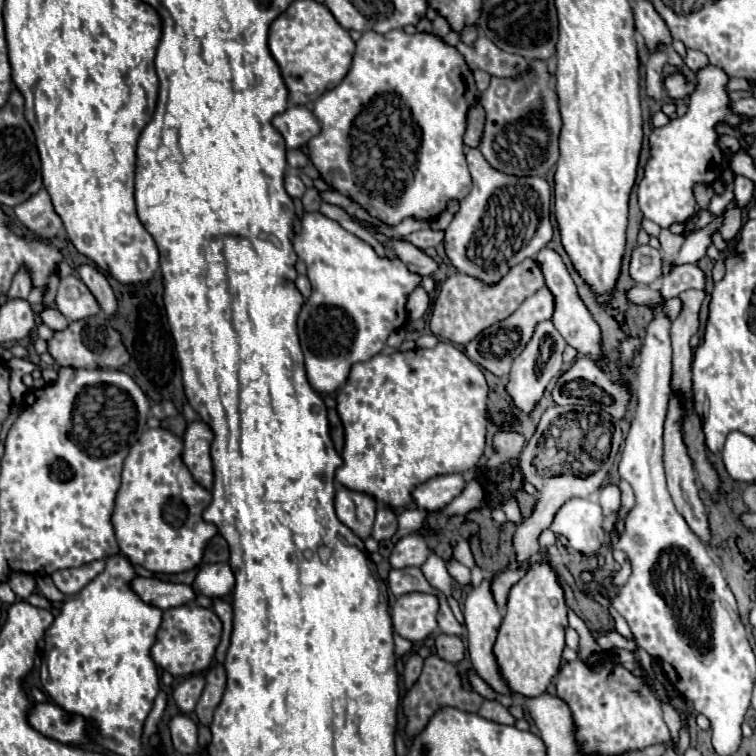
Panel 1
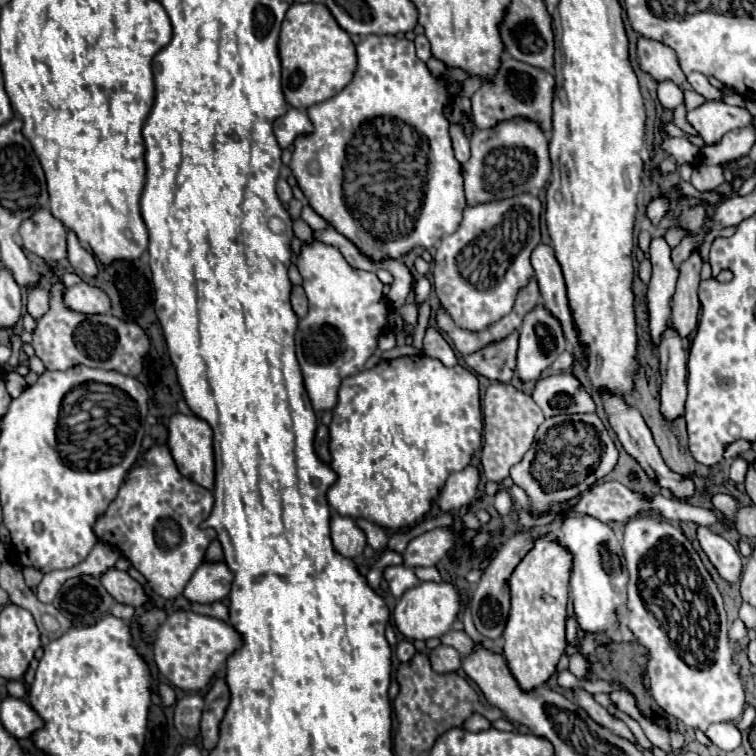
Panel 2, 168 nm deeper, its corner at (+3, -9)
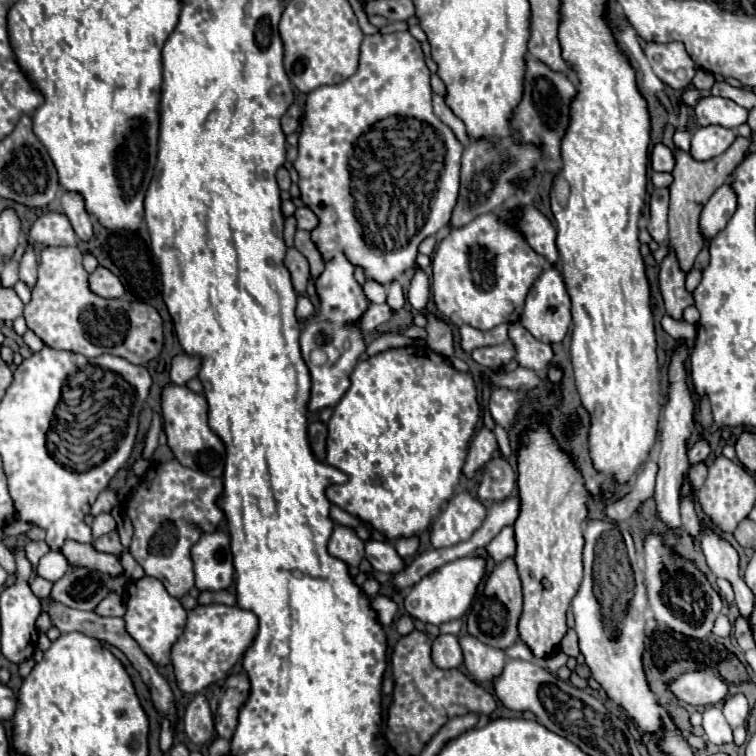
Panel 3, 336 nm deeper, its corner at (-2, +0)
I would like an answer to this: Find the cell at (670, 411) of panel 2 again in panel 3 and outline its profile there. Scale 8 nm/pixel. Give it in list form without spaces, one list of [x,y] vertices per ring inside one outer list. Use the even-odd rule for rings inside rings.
[[[670,253],[660,265],[660,291],[666,307],[666,315],[674,321],[682,321],[682,313],[686,307],[694,303],[692,295],[684,287],[686,275],[680,271],[676,263],[676,255]]]

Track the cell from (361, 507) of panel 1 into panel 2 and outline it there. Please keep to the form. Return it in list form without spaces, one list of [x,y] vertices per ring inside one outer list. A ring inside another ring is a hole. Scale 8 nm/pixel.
[[[345,516],[331,518],[331,540],[335,552],[351,560],[357,560],[363,554],[363,548],[367,544],[365,534],[357,528],[357,524],[351,518]]]

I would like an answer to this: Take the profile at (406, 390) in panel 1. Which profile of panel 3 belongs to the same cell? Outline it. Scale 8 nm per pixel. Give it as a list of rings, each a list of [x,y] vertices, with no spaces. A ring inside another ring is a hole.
[[[404,347],[404,349],[390,349],[384,353],[378,353],[374,357],[368,357],[366,361],[360,361],[356,365],[356,369],[350,375],[350,389],[346,391],[346,395],[340,399],[340,403],[334,407],[334,415],[328,421],[328,441],[326,441],[326,451],[328,451],[328,465],[340,469],[342,473],[348,475],[348,481],[342,485],[330,485],[326,489],[326,497],[330,499],[330,503],[342,507],[344,511],[352,513],[354,517],[370,523],[374,529],[382,531],[388,539],[396,539],[400,535],[410,537],[410,535],[418,535],[424,529],[430,527],[432,519],[440,513],[442,505],[454,495],[454,489],[460,481],[462,475],[462,465],[468,453],[468,445],[476,433],[478,421],[480,421],[480,405],[478,405],[478,391],[476,391],[476,383],[470,371],[462,373],[458,369],[454,369],[450,365],[450,361],[442,355],[438,355],[436,351],[428,349],[428,347]]]

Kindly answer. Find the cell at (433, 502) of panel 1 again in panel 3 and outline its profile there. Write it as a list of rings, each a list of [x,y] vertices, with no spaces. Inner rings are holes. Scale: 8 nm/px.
[[[482,427],[476,437],[472,439],[472,445],[468,449],[468,457],[466,457],[466,463],[464,463],[464,469],[462,473],[472,479],[476,475],[476,471],[480,471],[480,467],[484,467],[496,453],[496,437],[490,429]]]

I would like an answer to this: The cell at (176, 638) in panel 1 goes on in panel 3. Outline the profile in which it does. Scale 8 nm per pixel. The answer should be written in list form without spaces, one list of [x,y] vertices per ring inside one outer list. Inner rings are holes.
[[[198,605],[188,611],[188,621],[180,639],[172,645],[170,661],[178,687],[184,693],[198,693],[226,677],[226,673],[240,661],[244,651],[252,645],[258,631],[258,619],[252,611],[228,605]]]

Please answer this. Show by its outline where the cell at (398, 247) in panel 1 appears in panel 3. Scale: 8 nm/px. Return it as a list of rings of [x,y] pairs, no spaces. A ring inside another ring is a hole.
[[[298,207],[294,215],[296,215],[296,219],[298,219],[298,229],[312,231],[312,229],[318,227],[318,217],[316,217],[308,207]]]

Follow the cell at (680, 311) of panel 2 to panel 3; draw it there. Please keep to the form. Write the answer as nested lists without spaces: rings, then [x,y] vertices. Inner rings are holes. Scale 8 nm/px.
[[[738,137],[736,143],[732,143],[732,147],[728,147],[728,151],[724,151],[724,155],[718,155],[714,159],[708,161],[696,161],[692,155],[676,149],[676,167],[672,171],[674,183],[670,185],[670,213],[668,213],[668,225],[670,225],[670,247],[674,249],[680,269],[684,273],[688,273],[694,267],[696,255],[702,251],[702,247],[706,245],[706,239],[700,231],[700,213],[704,209],[704,205],[708,203],[708,199],[714,195],[714,191],[724,185],[730,175],[734,173],[734,169],[738,167],[738,163],[746,157],[750,147],[750,141],[744,137]]]

